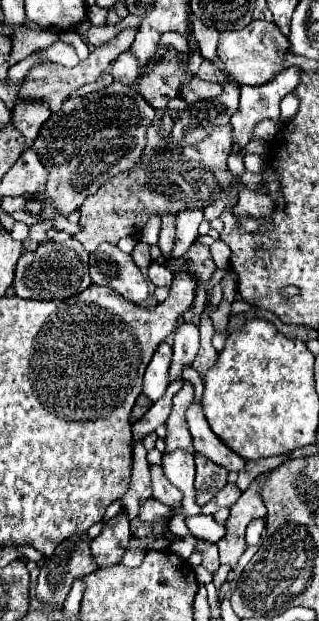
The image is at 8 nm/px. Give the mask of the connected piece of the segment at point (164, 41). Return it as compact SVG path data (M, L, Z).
M167 32L161 35L159 41L160 45L169 46L172 45L176 50L182 54L189 53L189 43L186 37L181 37L182 35L177 32Z

